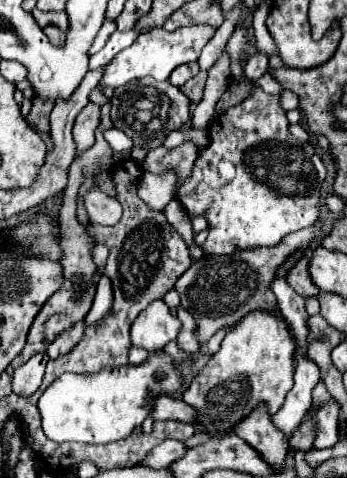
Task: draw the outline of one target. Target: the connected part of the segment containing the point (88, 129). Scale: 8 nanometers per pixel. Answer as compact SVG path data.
M89 103L83 113L79 113L79 117L75 119L75 129L73 129L73 137L75 137L75 143L77 143L77 153L89 149L93 145L93 139L95 139L95 131L101 123L101 113L99 113L99 107Z

